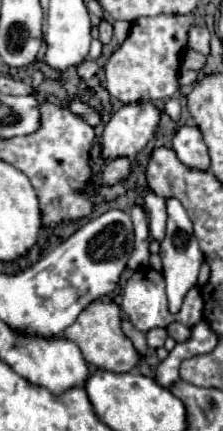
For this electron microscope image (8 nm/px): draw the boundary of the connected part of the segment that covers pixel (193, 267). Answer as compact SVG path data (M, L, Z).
M175 197L167 199L167 237L161 241L161 249L163 249L161 261L163 261L163 277L165 277L165 285L167 285L169 311L177 313L181 309L185 293L197 285L197 275L199 275L199 267L203 261L203 253L193 235L191 219L189 219L187 211L183 209L183 205L179 203L179 199L175 199Z

